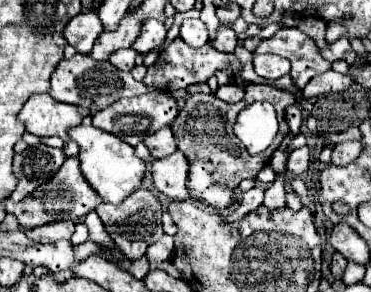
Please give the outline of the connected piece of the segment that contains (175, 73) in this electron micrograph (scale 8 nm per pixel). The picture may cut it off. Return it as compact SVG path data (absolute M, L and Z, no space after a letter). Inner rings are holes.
M175 38L169 46L163 48L157 62L147 68L143 82L151 84L159 90L165 90L165 92L175 92L175 90L185 90L187 86L197 84L197 82L207 82L209 76L213 76L217 70L225 70L233 82L247 86L247 82L239 78L239 68L241 68L241 64L235 58L235 54L223 54L223 52L215 50L211 44L201 46L201 48L191 48L181 38Z

